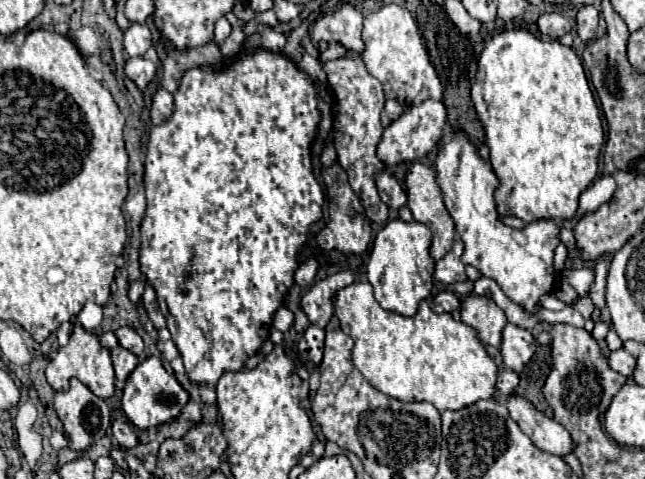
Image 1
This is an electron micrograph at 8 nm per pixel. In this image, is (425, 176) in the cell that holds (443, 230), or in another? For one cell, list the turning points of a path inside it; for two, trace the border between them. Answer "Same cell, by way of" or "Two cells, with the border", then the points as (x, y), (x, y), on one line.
Same cell, by way of (433, 203)

